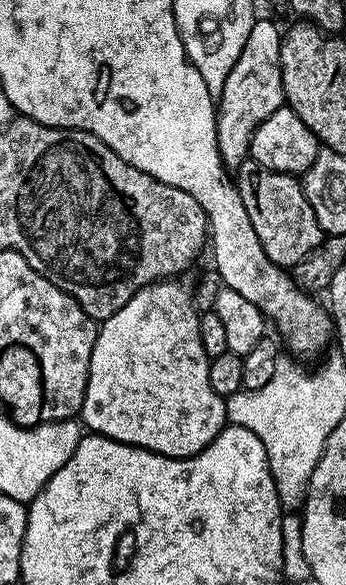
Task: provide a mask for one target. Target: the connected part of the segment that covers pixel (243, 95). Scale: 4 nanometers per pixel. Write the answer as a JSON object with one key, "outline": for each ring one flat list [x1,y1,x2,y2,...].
{"outline":[[257,18,250,29,250,37,246,37,246,45,242,45,242,57,238,57,234,69,230,69,230,77,226,77,226,85,222,85,216,108,216,140,224,166,229,169,241,167,244,160,249,158,248,146,254,129,262,125,270,113,285,106,280,72,281,38,281,32,276,32,270,20]]}

